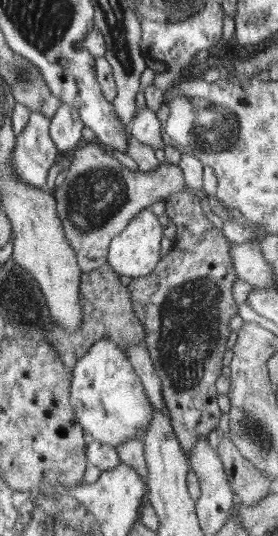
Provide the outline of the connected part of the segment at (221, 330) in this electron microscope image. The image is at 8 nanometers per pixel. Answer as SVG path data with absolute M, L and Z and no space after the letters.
M182 189L185 193L174 193L163 199L165 203L165 214L171 223L177 226L175 239L173 240L172 248L163 256L161 262L158 263L156 269L149 275L143 278L132 278L128 284L131 299L133 299L134 312L139 318L140 323L146 332L146 347L150 352L150 358L154 367L158 371L159 379L162 380L163 400L166 401L167 412L174 427L175 437L182 445L182 450L187 455L188 465L190 467L190 452L195 449L195 443L199 439L207 439L210 433L217 429L219 418L222 412L219 409L219 395L223 395L223 391L219 391L219 379L223 379L226 374L226 369L223 363L227 363L227 351L231 351L231 335L235 335L235 327L231 327L231 323L235 323L235 315L239 315L239 299L235 299L235 287L239 287L239 276L235 267L234 249L236 243L230 242L223 233L221 228L217 228L207 220L207 217L201 209L201 197L197 197L195 193L189 193L187 189Z

